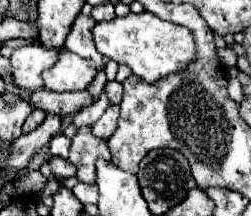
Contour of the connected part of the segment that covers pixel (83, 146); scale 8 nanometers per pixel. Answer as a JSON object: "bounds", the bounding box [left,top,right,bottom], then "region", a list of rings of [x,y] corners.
{"bounds":[69,126,111,184],"region":[[[91,126],[77,128],[77,134],[75,134],[73,142],[71,142],[69,162],[77,166],[79,182],[87,182],[87,184],[95,182],[95,162],[99,158],[111,160],[107,140],[95,136],[91,132]]]}

